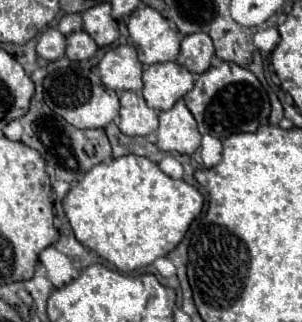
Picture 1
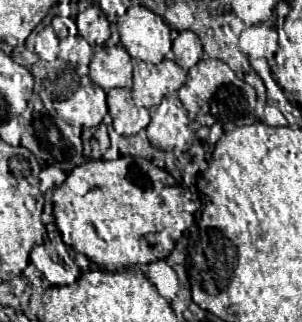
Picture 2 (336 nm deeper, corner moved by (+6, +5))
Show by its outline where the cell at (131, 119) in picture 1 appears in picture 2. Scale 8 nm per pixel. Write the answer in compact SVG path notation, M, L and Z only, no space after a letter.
M110 89L106 99L108 99L108 113L112 117L112 127L118 135L130 137L148 127L150 113L134 105L130 89Z

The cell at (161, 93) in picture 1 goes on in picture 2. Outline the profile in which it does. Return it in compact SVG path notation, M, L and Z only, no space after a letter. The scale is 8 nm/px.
M170 59L162 63L134 63L134 85L132 85L132 99L136 107L156 107L168 95L176 93L186 83L186 73Z

